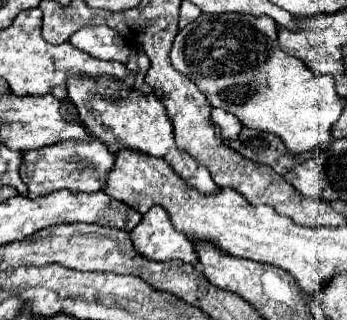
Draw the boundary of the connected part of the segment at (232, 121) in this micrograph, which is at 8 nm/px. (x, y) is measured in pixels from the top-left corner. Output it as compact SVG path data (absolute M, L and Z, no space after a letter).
M213 109L211 111L211 119L221 129L221 135L225 139L237 139L237 135L239 135L239 131L243 127L239 123L239 119L235 119L235 115L231 115L231 113L223 111L223 109Z

